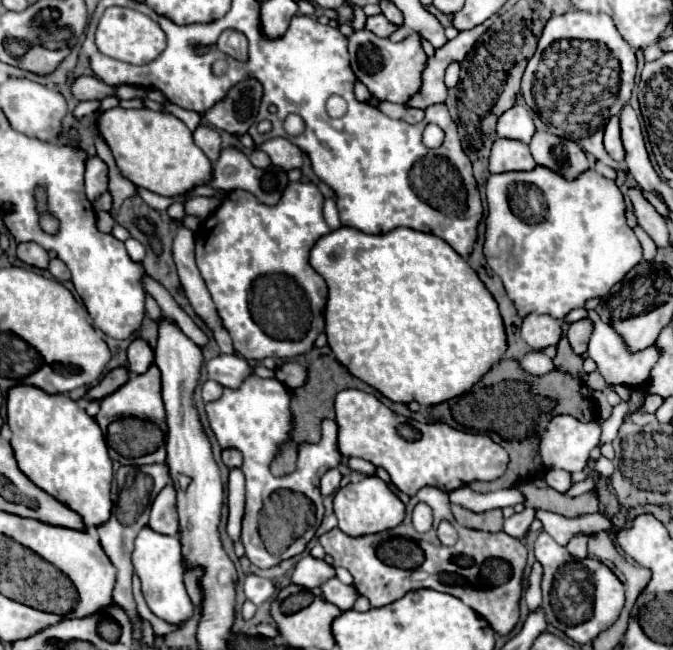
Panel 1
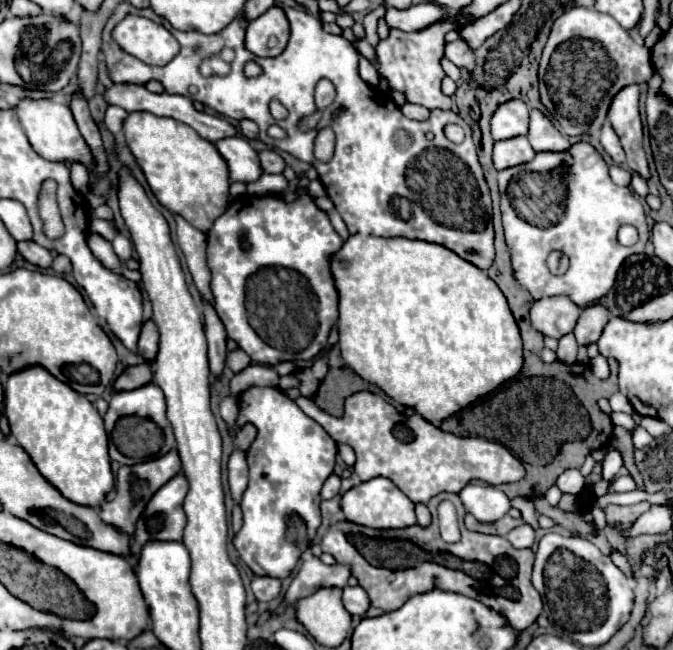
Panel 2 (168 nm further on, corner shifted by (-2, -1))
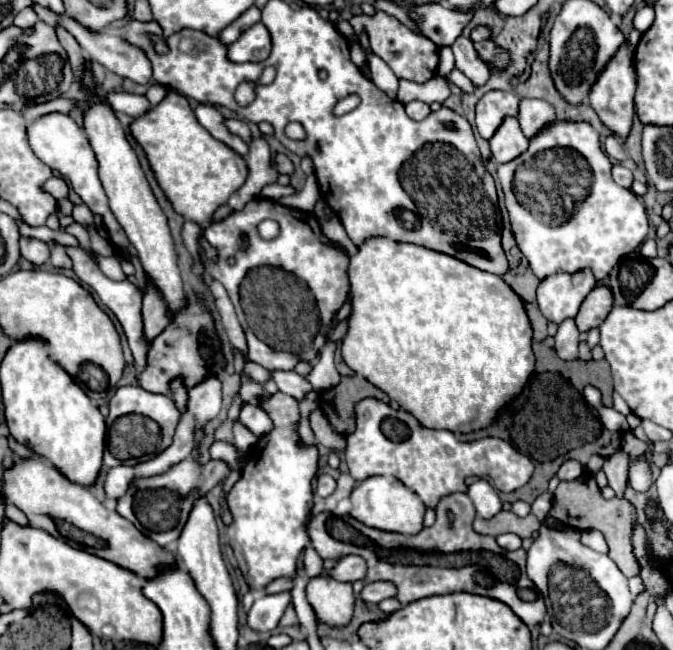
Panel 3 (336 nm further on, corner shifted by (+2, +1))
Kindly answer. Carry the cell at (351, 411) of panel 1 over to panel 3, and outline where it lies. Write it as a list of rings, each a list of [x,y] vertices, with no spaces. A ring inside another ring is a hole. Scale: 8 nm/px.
[[[374,398],[356,404],[356,418],[356,430],[346,438],[346,462],[352,478],[362,482],[376,474],[390,474],[414,490],[432,510],[440,498],[454,492],[466,492],[464,480],[468,476],[488,478],[496,490],[512,492],[522,488],[534,472],[532,460],[518,452],[510,442],[500,438],[458,442],[452,432],[424,428],[406,410],[394,410]]]

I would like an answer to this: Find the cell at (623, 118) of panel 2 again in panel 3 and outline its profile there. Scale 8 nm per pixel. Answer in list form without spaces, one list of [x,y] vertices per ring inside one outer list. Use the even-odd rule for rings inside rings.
[[[630,40],[620,46],[620,50],[612,56],[612,62],[604,66],[600,72],[600,78],[596,78],[596,86],[592,86],[592,94],[588,94],[590,106],[596,110],[598,118],[620,138],[626,138],[632,128],[632,116],[634,116],[634,92],[636,92],[636,70],[634,70],[634,46]]]

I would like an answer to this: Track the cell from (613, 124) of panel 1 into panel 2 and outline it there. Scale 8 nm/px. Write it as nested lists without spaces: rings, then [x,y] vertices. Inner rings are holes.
[[[604,122],[604,126],[602,126],[600,144],[604,146],[604,150],[610,154],[610,158],[612,158],[616,164],[622,164],[622,162],[624,162],[624,158],[626,158],[626,156],[624,156],[624,150],[622,150],[622,146],[620,146],[620,140],[618,140],[618,136],[616,136],[612,124],[608,124],[608,122]]]

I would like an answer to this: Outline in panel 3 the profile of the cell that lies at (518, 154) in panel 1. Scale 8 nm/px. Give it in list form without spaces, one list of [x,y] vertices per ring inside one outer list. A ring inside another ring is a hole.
[[[512,116],[504,118],[496,134],[490,138],[490,148],[492,148],[492,156],[498,162],[510,162],[528,148],[528,138],[524,138],[516,118]]]

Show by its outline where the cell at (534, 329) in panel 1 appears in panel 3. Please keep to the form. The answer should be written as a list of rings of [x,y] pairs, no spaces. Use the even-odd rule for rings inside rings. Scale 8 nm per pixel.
[[[578,270],[576,274],[554,274],[548,276],[540,282],[538,286],[538,304],[542,314],[550,320],[550,322],[564,322],[566,318],[574,318],[578,314],[578,308],[582,304],[582,300],[588,296],[588,292],[596,286],[596,278],[592,274],[592,270]]]

